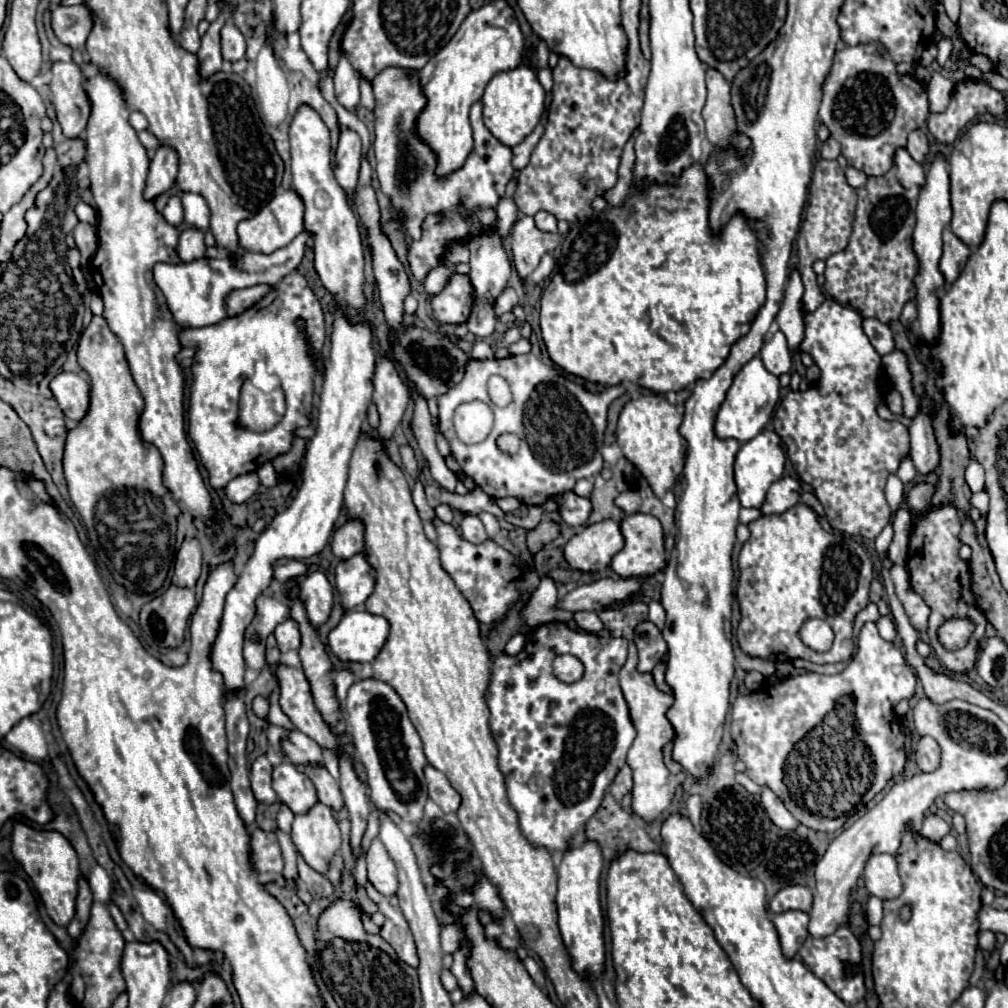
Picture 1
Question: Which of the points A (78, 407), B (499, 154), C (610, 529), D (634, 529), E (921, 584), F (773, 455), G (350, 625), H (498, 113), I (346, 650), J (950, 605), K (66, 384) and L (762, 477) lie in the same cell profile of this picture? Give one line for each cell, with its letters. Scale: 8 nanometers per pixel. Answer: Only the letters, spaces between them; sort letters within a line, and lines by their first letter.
A K
B
C
D
E J
F L
G I
H

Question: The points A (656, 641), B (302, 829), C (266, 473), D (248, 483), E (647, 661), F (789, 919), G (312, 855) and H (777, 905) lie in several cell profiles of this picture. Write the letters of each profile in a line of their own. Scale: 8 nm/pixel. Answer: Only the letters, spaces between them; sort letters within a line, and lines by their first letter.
A E
B G
C
D
F
H

